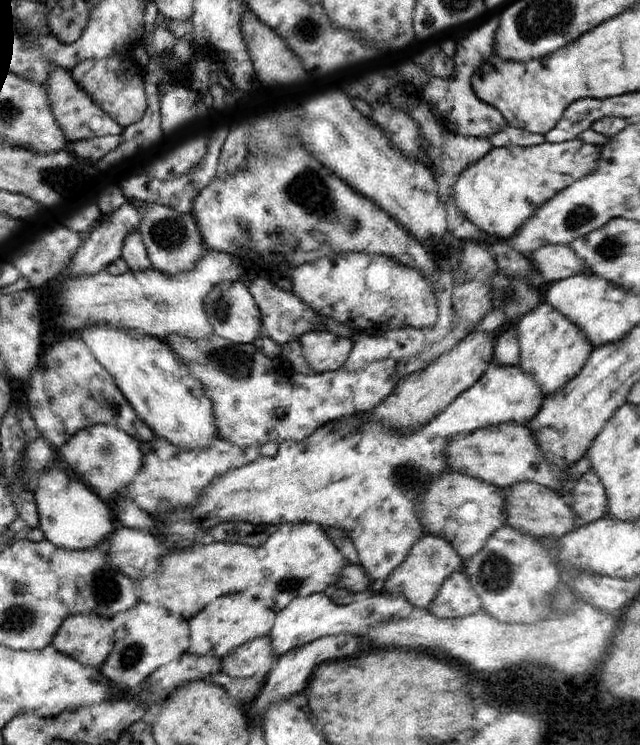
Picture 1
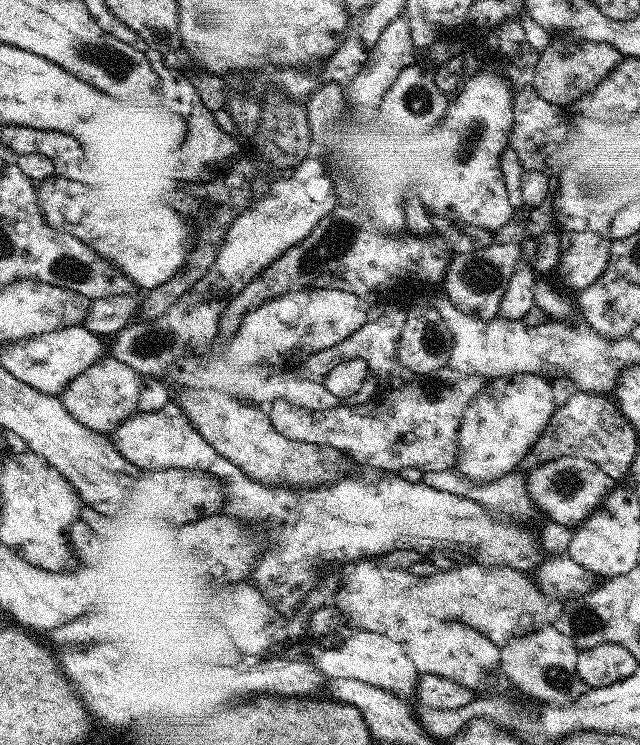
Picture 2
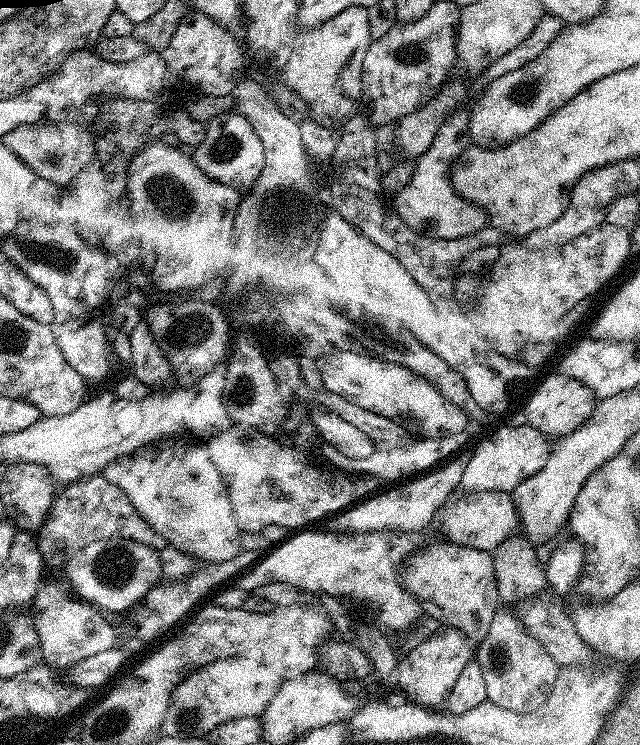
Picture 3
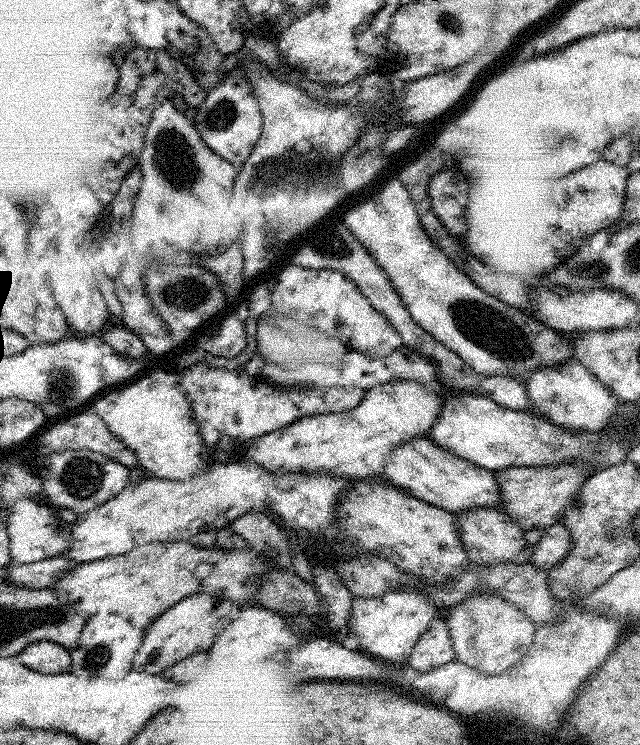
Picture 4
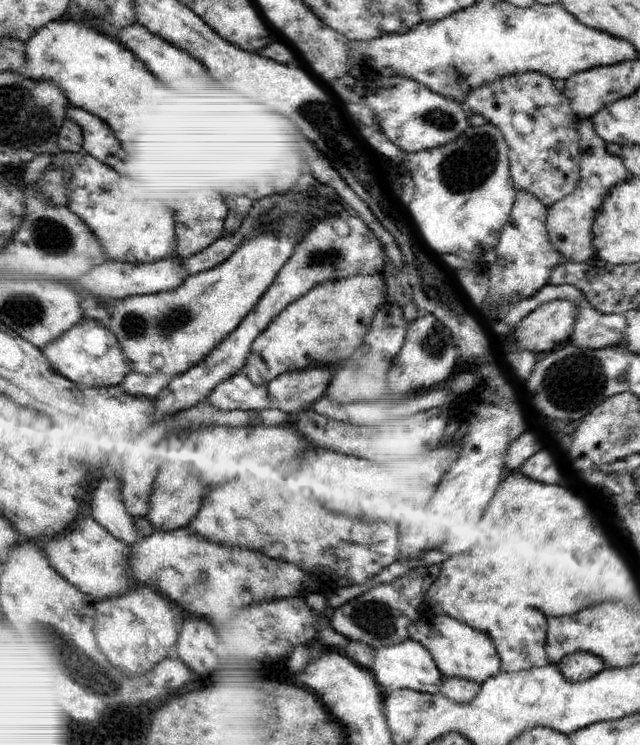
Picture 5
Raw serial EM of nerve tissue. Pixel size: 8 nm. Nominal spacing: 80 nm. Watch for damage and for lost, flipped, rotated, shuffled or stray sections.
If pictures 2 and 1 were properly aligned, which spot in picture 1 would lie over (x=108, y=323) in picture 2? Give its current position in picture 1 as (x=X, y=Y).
(x=549, y=268)

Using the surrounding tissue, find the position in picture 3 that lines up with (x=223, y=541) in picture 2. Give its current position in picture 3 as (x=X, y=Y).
(x=456, y=576)

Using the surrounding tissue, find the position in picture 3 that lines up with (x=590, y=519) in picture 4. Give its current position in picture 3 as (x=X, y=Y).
(x=587, y=522)

